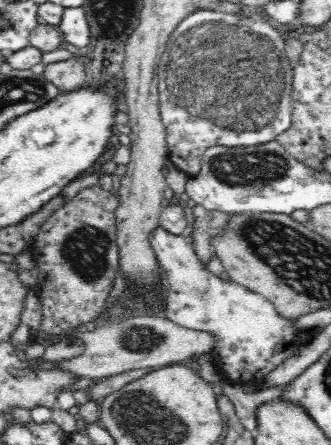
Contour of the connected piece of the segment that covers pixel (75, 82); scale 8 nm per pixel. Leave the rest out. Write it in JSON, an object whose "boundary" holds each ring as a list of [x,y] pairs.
{"boundary":[[[77,58],[58,59],[55,63],[47,63],[43,76],[48,82],[59,88],[61,93],[78,90],[87,79],[85,64]]]}

